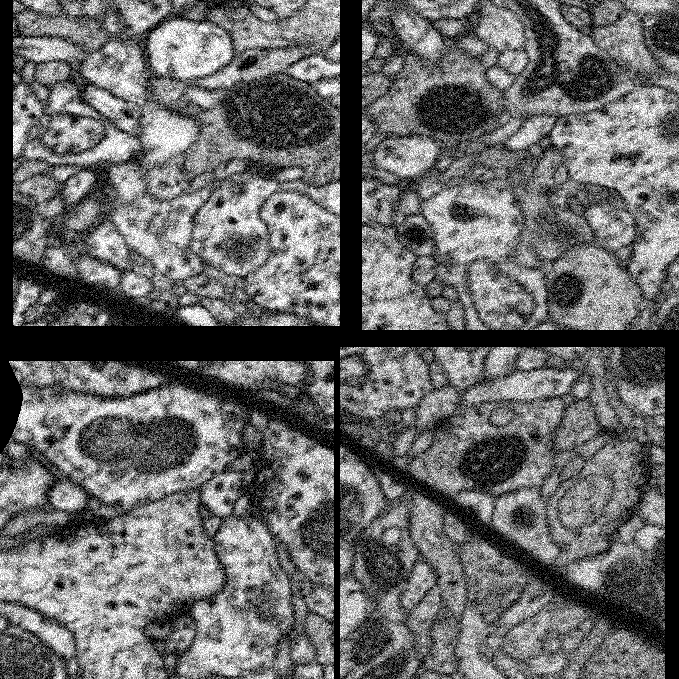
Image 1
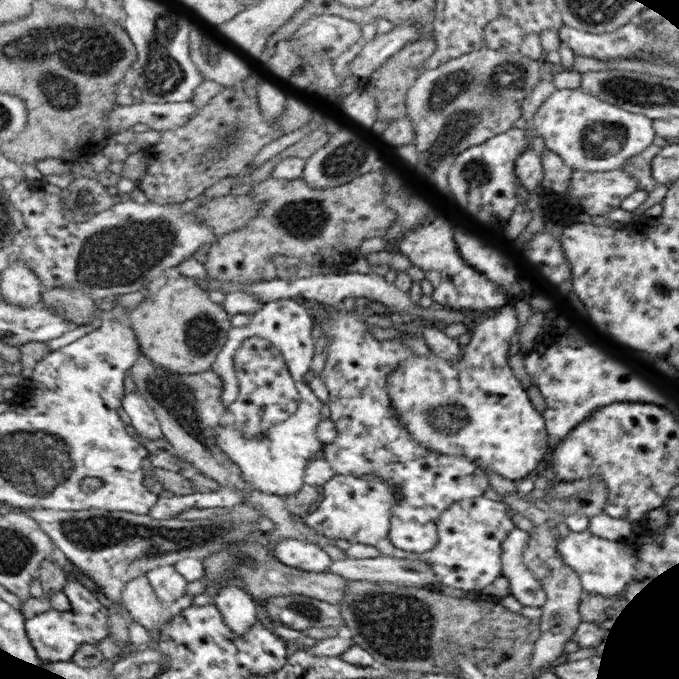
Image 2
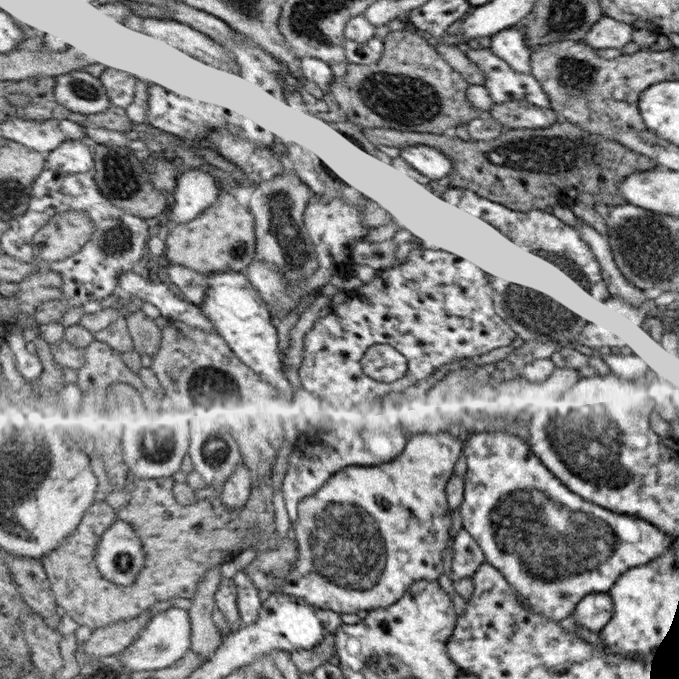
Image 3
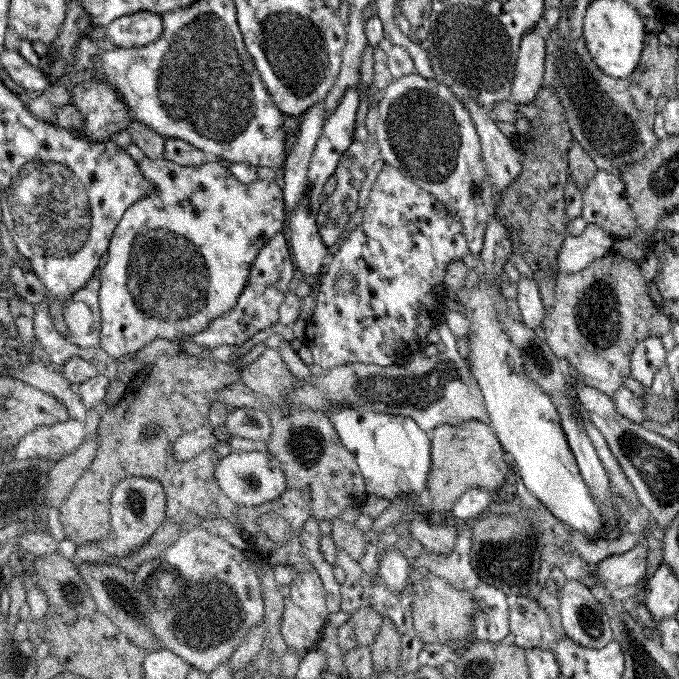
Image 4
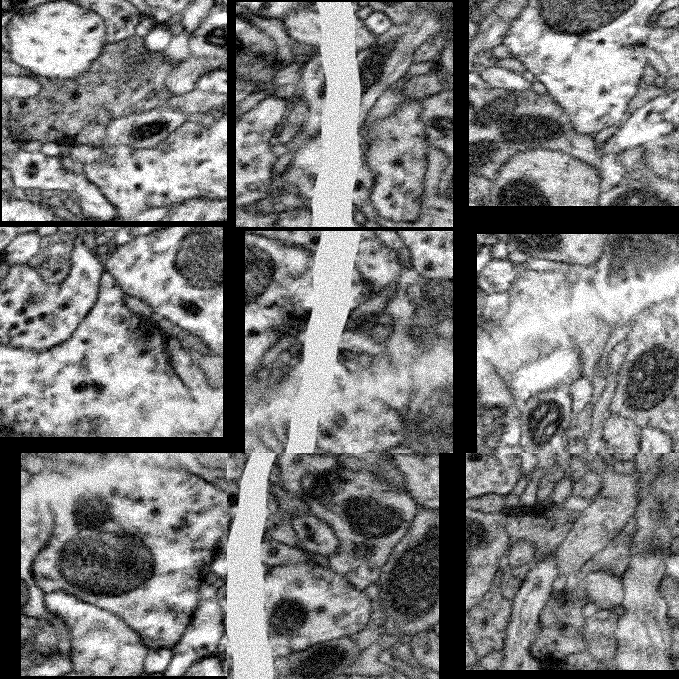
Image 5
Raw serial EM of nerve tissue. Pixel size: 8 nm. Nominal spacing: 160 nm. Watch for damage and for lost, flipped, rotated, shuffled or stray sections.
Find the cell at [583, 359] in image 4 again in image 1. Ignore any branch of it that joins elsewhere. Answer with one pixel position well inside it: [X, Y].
[453, 101]

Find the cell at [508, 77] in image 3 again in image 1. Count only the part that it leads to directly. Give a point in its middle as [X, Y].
[317, 68]

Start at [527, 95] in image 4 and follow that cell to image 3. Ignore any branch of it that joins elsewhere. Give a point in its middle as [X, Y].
[671, 192]

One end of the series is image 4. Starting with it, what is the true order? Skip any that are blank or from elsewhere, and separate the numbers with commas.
4, 3, 1, 2, 5

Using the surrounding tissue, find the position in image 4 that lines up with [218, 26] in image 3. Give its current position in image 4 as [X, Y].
[635, 505]

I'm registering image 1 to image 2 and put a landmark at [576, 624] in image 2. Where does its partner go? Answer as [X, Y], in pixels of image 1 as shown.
[102, 181]

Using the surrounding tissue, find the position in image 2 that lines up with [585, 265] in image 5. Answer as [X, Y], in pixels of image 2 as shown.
[183, 266]

